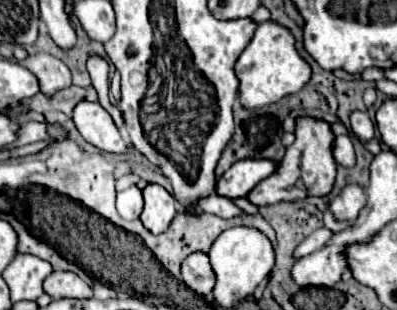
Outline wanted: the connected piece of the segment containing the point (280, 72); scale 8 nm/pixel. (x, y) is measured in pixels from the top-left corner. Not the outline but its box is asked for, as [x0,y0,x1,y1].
[236,20,310,108]

